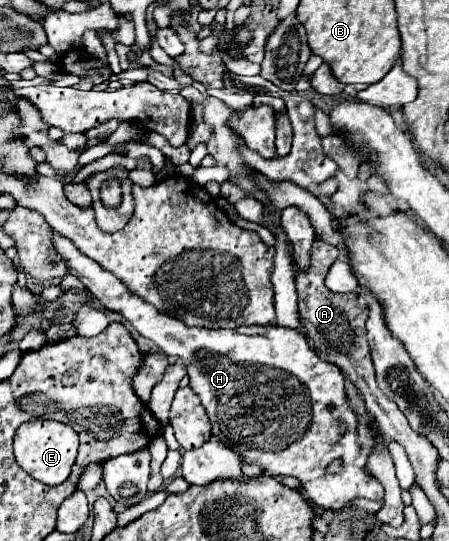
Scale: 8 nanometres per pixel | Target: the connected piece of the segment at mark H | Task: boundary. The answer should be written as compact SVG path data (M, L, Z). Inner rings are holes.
M54 231L54 247L60 251L60 255L66 259L72 275L80 277L88 291L106 307L108 311L120 313L142 337L154 341L166 355L174 355L184 359L184 365L188 367L190 375L190 387L200 395L202 405L212 421L212 435L220 437L224 433L224 441L234 447L242 461L262 465L266 473L272 477L292 475L302 481L302 487L306 491L306 497L314 501L316 505L338 511L342 509L350 499L364 497L372 501L380 501L384 497L384 487L380 487L380 481L366 475L364 469L354 465L354 459L362 453L362 447L358 445L358 419L350 411L346 393L344 393L344 375L332 363L326 363L318 359L318 355L310 349L304 335L300 335L296 329L286 327L238 327L238 329L200 329L200 327L186 327L180 319L160 313L156 307L128 291L128 287L110 271L104 271L96 261L82 255L74 243L70 243L66 237ZM340 423L346 425L344 431L340 431ZM334 459L342 459L342 473L332 475L328 473L328 465Z

